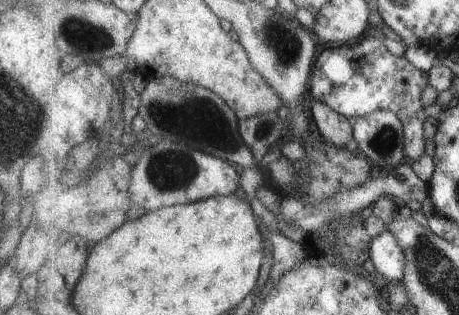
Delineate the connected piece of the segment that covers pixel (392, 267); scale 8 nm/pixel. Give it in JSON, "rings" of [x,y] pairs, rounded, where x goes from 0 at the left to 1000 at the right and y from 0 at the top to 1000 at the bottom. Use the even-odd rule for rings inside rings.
{"rings":[[[852,727],[813,756],[806,794],[813,835],[843,892],[880,886],[889,841],[887,803],[878,778],[871,778],[869,752]]]}

